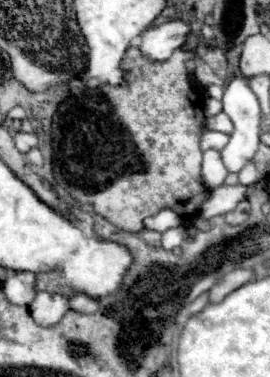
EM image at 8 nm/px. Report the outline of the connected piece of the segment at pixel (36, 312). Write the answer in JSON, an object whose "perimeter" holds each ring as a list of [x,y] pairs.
{"perimeter":[[[36,292],[34,302],[30,304],[30,314],[32,318],[42,324],[42,326],[50,326],[54,322],[58,322],[58,318],[62,318],[62,314],[70,310],[68,300],[62,296],[56,296],[52,292]]]}

